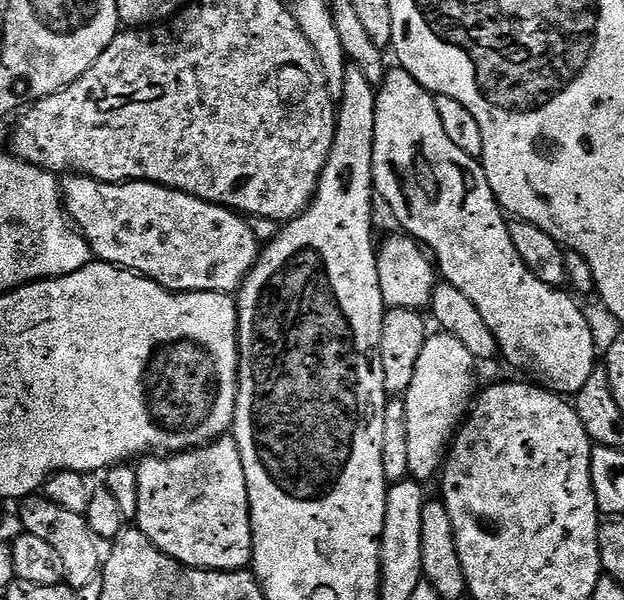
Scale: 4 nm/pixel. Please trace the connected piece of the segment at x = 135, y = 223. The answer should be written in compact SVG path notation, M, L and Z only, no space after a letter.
M70 176L65 181L61 183L64 209L78 233L86 238L86 242L90 246L91 255L99 262L121 266L124 270L133 270L135 274L141 274L143 278L151 278L152 281L158 282L168 291L181 292L183 294L216 292L217 294L233 295L242 289L242 281L250 275L250 269L254 267L255 262L258 260L260 242L258 246L258 238L254 235L253 228L246 223L249 221L241 213L229 210L226 206L217 206L211 202L205 202L191 194L185 194L167 186L158 186L155 182L101 182L95 178L85 176Z

